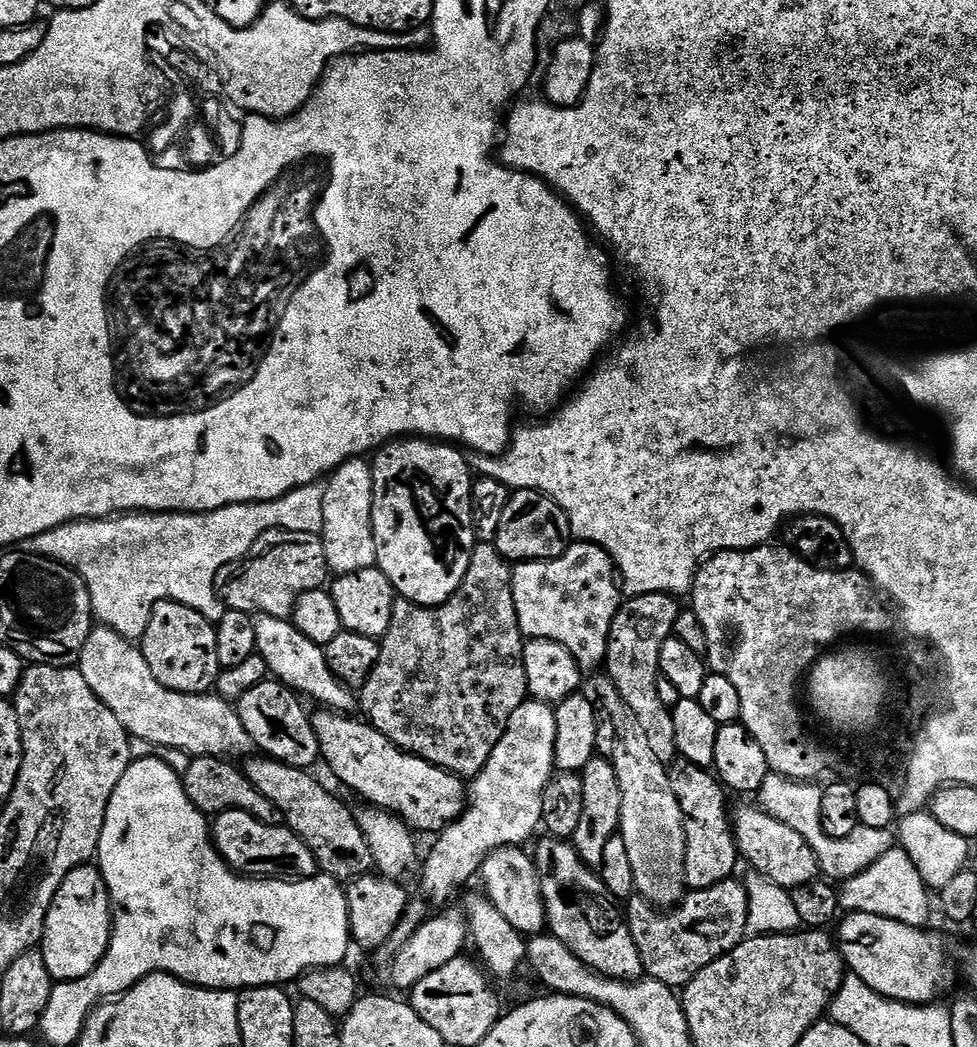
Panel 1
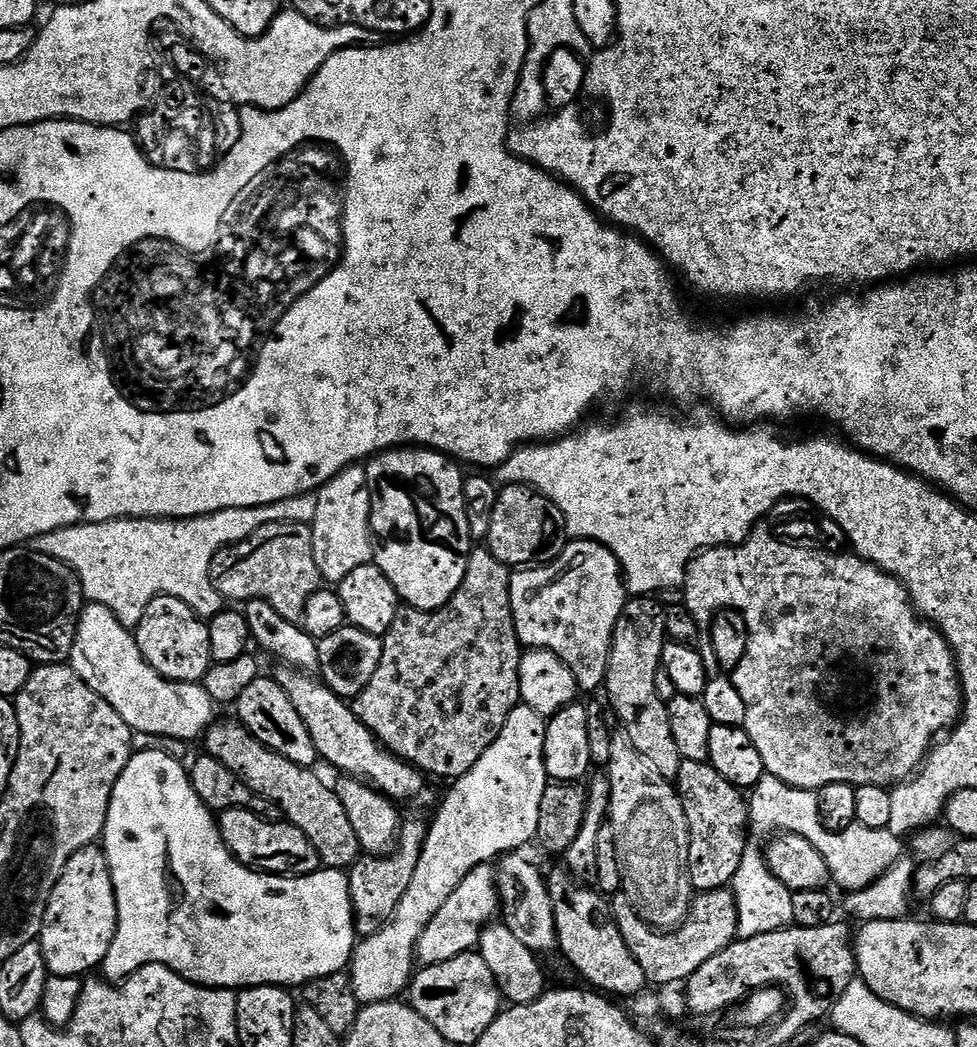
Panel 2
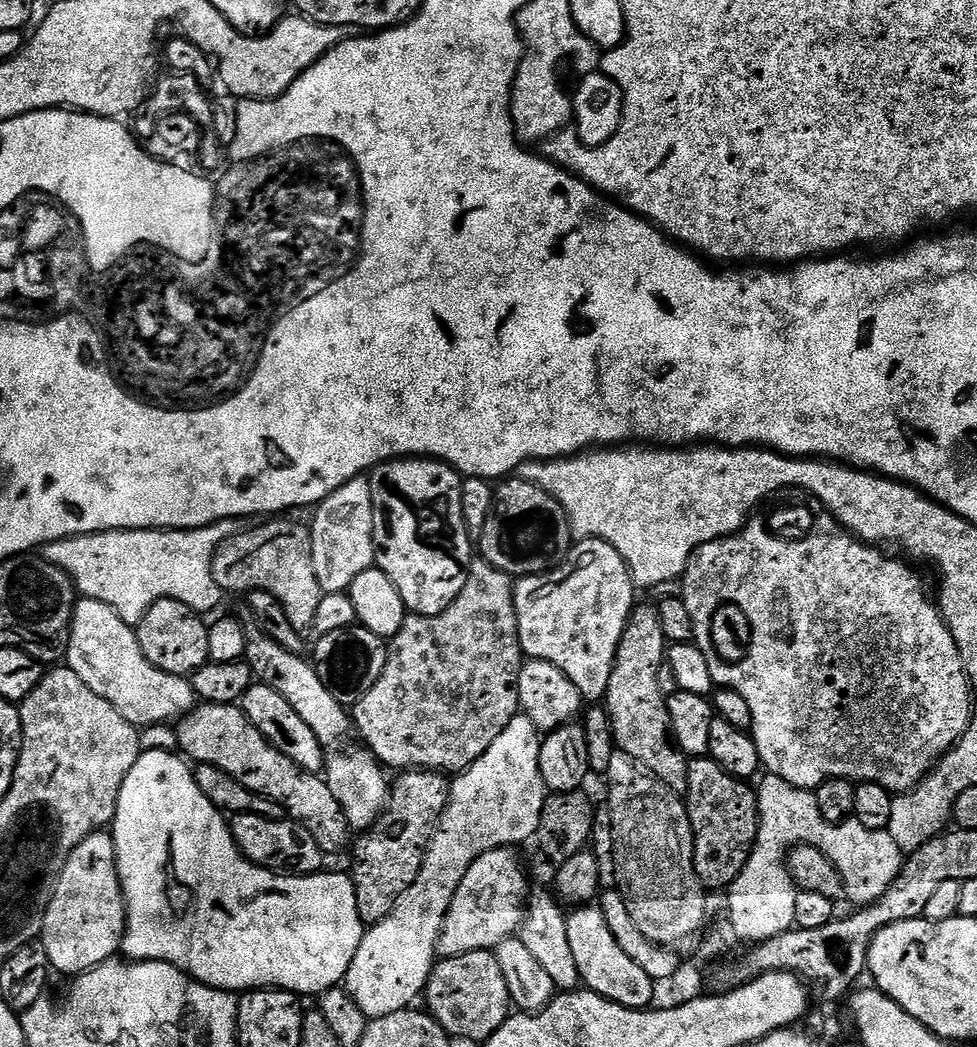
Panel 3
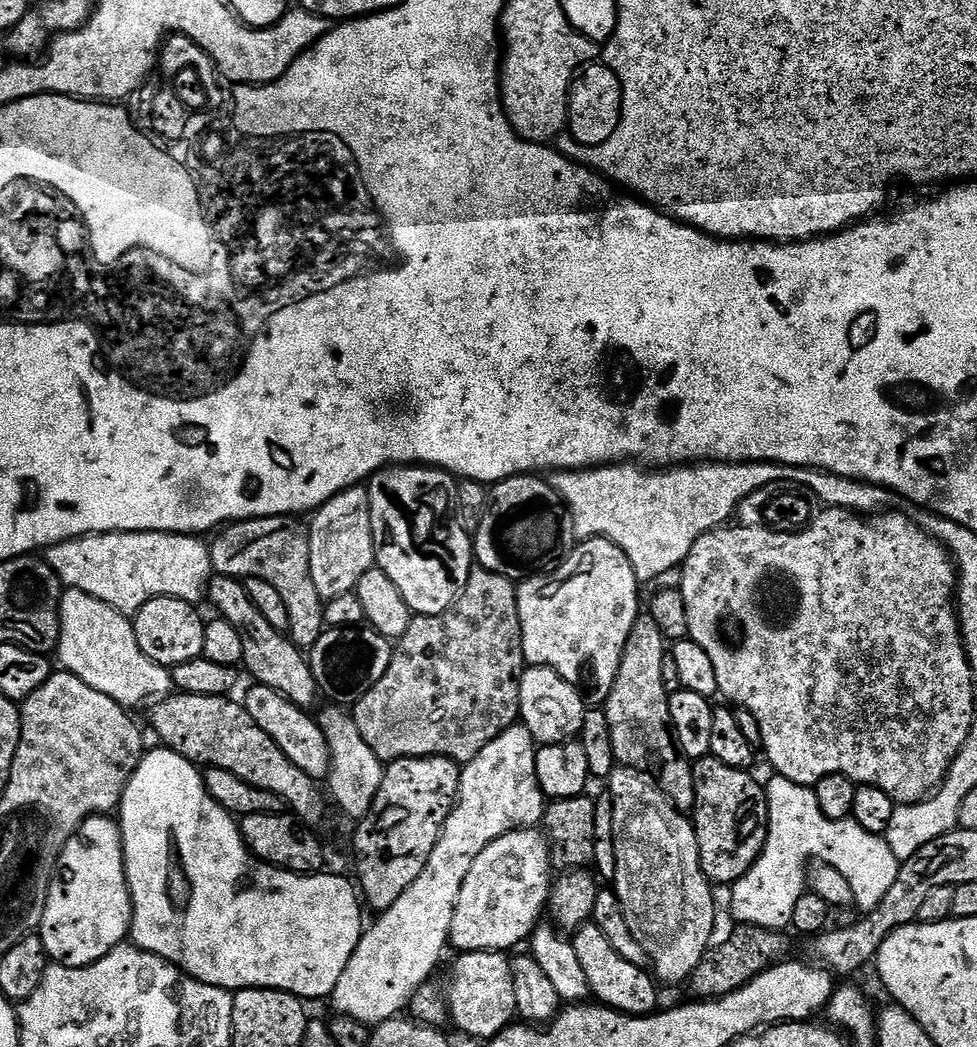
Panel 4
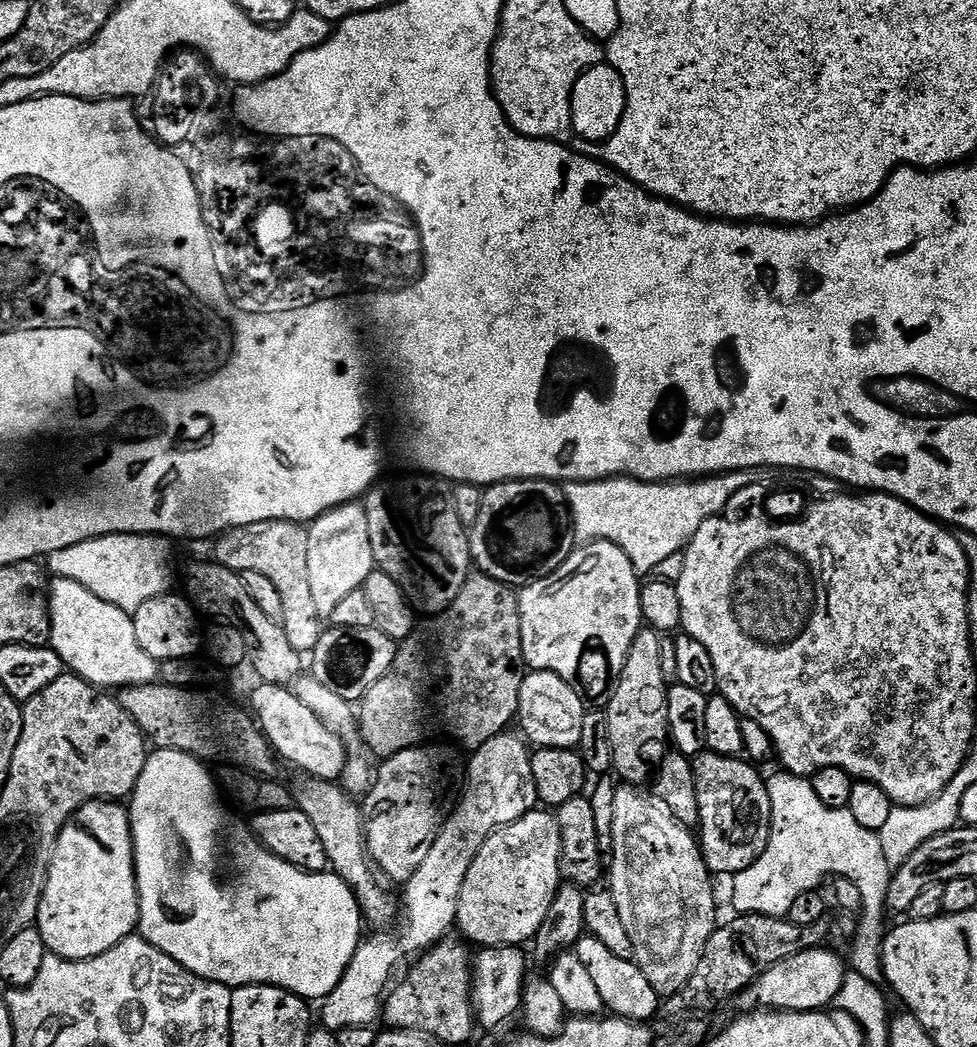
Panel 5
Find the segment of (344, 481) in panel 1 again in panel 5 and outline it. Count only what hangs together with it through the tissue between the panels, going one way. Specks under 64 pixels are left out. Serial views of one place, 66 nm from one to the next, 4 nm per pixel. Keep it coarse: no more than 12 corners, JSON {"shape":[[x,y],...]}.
{"shape":[[368,509],[311,521],[310,587],[330,618],[376,568]]}

